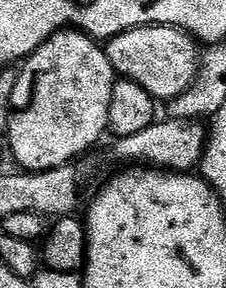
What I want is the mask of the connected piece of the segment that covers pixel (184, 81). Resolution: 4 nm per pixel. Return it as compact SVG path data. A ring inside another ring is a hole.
M152 23L149 27L132 27L104 44L114 72L122 79L143 85L155 101L170 101L184 93L197 80L202 52L196 39L177 27Z

